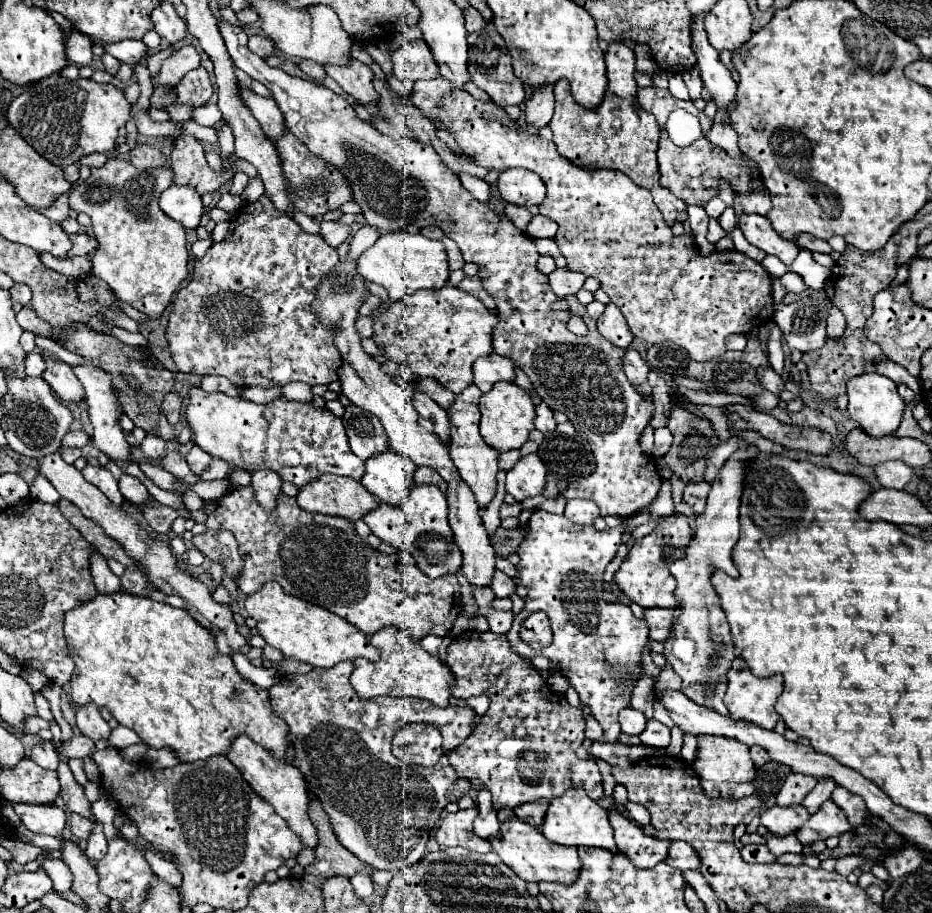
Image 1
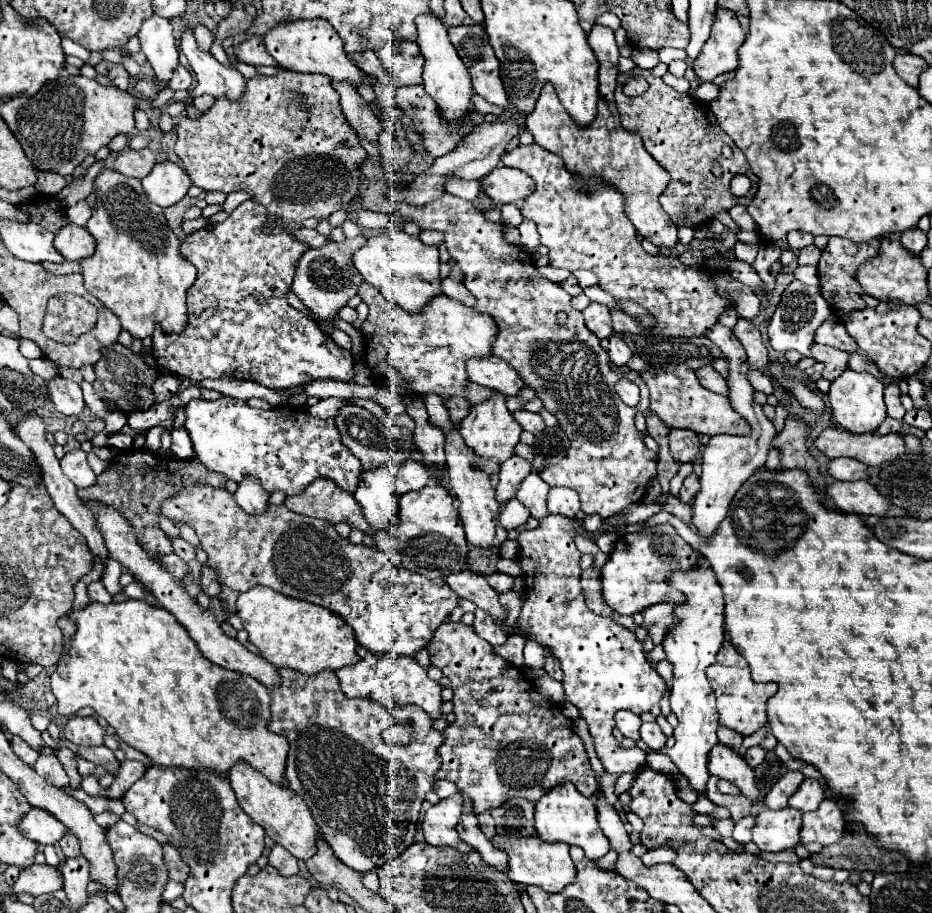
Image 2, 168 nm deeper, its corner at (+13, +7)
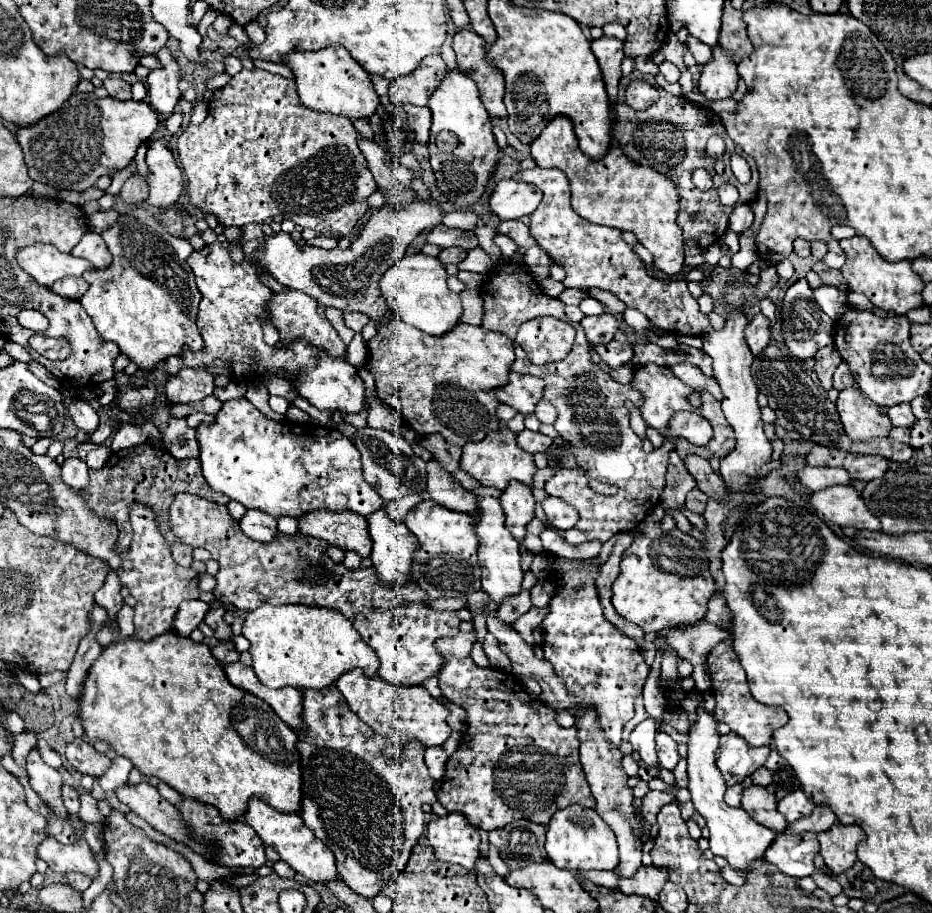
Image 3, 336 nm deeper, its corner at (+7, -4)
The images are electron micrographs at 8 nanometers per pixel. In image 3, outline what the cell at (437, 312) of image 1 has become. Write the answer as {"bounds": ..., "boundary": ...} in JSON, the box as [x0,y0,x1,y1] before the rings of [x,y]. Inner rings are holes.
{"bounds":[366,312,514,448],"boundary":[[[388,312],[384,324],[378,328],[378,334],[370,340],[368,352],[370,358],[366,368],[374,374],[378,400],[388,404],[392,412],[416,434],[440,434],[448,444],[462,448],[468,442],[480,442],[490,432],[500,428],[500,418],[496,416],[500,402],[494,392],[508,382],[510,364],[514,362],[514,346],[510,340],[506,340],[506,336],[498,336],[498,332],[484,330],[482,326],[458,324],[450,336],[434,338]]]}

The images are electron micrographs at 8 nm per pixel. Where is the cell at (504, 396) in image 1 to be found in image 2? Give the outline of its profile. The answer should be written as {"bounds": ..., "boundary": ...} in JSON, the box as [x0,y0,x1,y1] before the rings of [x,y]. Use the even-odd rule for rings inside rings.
{"bounds":[460,391,522,463],"boundary":[[[492,391],[490,399],[474,405],[468,413],[468,417],[460,423],[460,433],[466,441],[468,447],[472,447],[480,457],[488,459],[488,457],[496,457],[500,463],[506,461],[508,457],[514,455],[514,445],[520,441],[520,433],[522,427],[518,425],[518,421],[512,417],[512,413],[506,407],[506,397],[500,391]]]}

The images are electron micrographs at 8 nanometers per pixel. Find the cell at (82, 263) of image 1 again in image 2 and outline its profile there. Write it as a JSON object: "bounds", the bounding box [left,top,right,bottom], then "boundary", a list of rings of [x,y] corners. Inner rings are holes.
{"bounds":[42,261,80,275],"boundary":[[[62,261],[62,263],[42,263],[42,267],[44,267],[48,273],[56,273],[56,275],[80,273],[80,263],[76,263],[76,261]]]}

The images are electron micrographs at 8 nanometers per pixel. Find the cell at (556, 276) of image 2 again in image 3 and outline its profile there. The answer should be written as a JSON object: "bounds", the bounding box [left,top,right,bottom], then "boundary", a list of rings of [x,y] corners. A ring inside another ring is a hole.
{"bounds":[540,278,564,298],"boundary":[[[546,278],[546,280],[540,282],[540,288],[542,288],[542,292],[544,292],[546,296],[558,298],[560,292],[564,290],[564,284],[562,284],[562,282],[556,282],[556,280],[552,280],[552,278]]]}

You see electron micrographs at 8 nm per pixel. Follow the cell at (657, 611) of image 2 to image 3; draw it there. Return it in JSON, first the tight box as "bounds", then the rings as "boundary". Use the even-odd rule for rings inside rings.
{"bounds":[666,620,730,692],"boundary":[[[704,620],[686,628],[670,628],[670,632],[666,634],[668,646],[676,648],[680,658],[692,664],[692,678],[700,692],[706,692],[712,687],[710,676],[706,672],[706,658],[712,652],[712,648],[724,642],[728,636],[730,632],[726,628],[708,624]]]}

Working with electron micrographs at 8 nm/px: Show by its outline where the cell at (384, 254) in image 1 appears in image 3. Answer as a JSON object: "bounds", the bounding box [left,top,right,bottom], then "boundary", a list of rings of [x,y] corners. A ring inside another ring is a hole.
{"bounds":[380,252,464,336],"boundary":[[[418,252],[412,256],[404,256],[402,260],[398,260],[398,264],[386,270],[380,280],[380,290],[388,300],[388,308],[406,324],[430,336],[444,336],[456,324],[460,324],[460,316],[464,312],[458,294],[454,294],[446,286],[446,278],[448,274],[438,258]]]}

